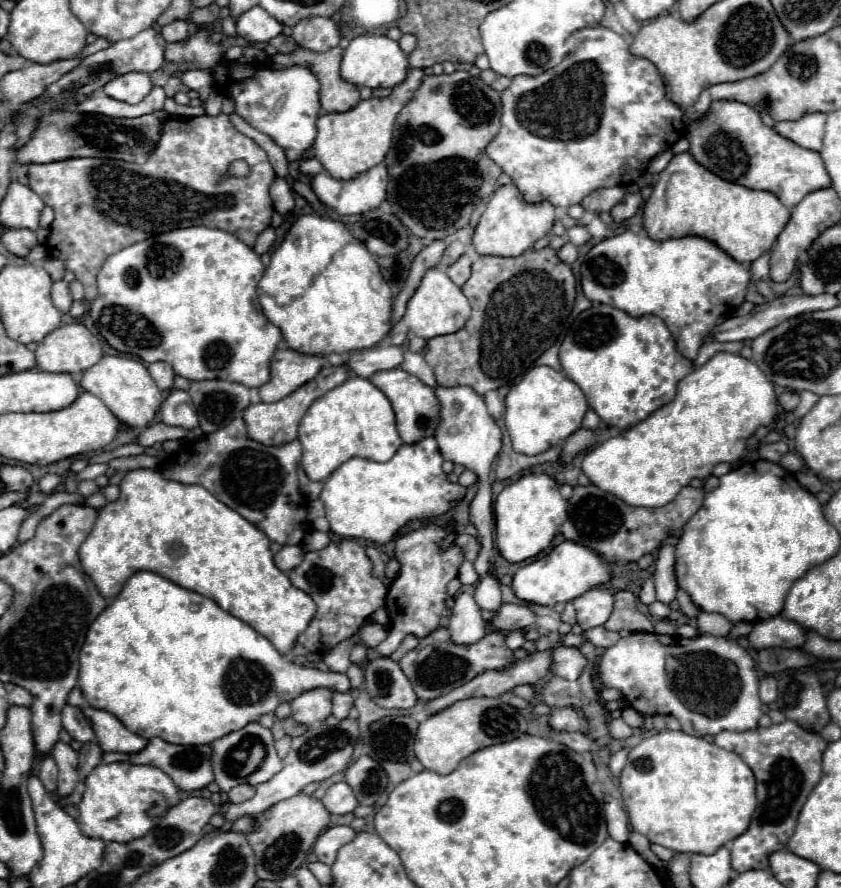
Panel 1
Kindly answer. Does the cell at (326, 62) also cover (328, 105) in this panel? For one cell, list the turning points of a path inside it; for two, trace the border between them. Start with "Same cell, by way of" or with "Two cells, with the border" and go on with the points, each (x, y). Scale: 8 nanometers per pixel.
Same cell, by way of (326, 84)

